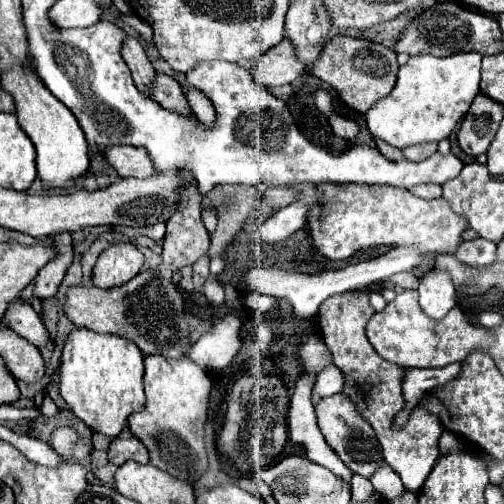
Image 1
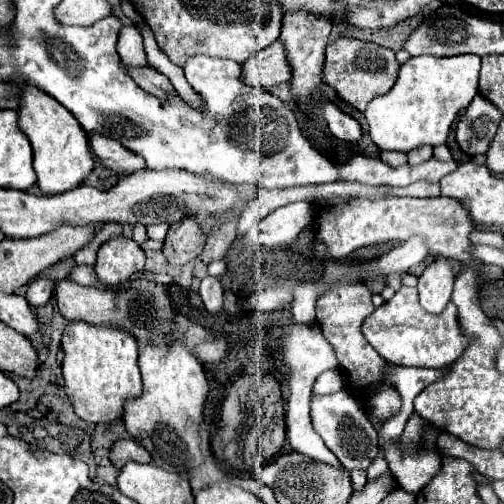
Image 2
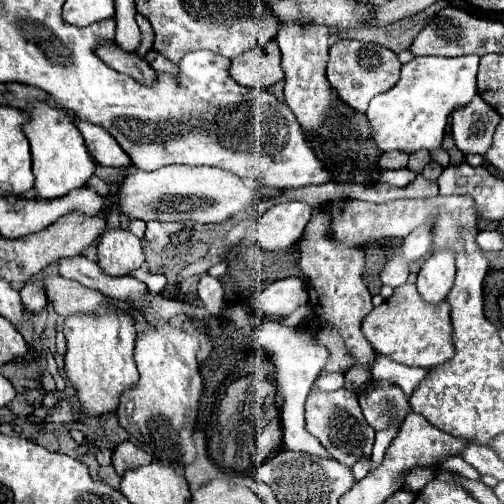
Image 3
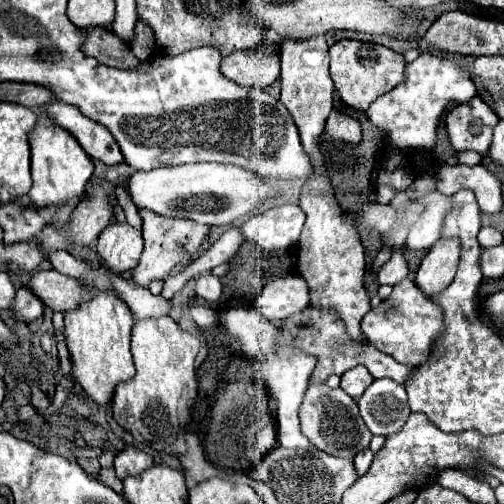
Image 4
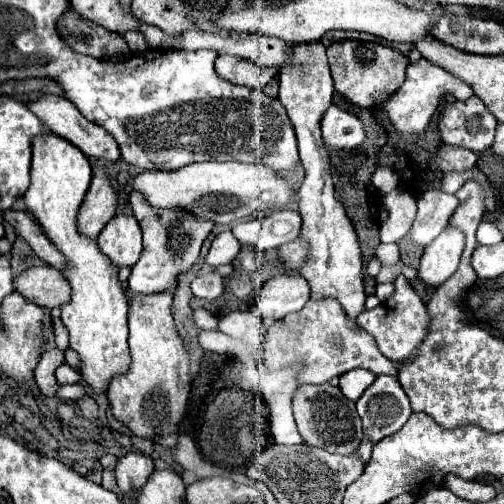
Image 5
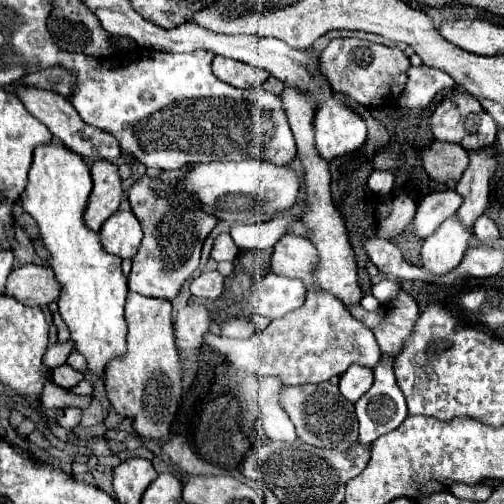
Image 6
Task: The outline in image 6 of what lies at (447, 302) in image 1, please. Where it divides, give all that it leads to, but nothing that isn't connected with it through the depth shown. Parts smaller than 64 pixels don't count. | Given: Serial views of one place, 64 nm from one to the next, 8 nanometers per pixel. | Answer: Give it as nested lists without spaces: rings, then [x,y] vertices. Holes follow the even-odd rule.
[[[454,214],[446,218],[432,236],[422,244],[422,266],[434,276],[442,276],[456,268],[470,248],[474,234],[460,224],[460,218]]]

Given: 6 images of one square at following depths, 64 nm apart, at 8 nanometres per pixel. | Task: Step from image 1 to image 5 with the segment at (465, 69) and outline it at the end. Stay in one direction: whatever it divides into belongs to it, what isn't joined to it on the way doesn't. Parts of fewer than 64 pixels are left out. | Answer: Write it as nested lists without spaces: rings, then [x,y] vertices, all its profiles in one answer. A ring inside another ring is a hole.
[[[422,58],[416,64],[410,64],[406,68],[406,80],[404,80],[404,84],[398,88],[396,94],[392,94],[382,104],[382,110],[388,114],[388,118],[392,120],[394,128],[398,130],[398,134],[404,136],[406,140],[412,140],[414,136],[418,136],[418,134],[424,132],[424,128],[428,126],[432,114],[436,112],[442,96],[446,96],[446,94],[454,96],[456,100],[466,100],[468,96],[472,96],[472,88],[466,82],[458,80],[456,76],[452,76],[450,72],[446,72],[446,70],[442,70],[442,68],[438,68],[432,62],[428,62],[428,60]]]

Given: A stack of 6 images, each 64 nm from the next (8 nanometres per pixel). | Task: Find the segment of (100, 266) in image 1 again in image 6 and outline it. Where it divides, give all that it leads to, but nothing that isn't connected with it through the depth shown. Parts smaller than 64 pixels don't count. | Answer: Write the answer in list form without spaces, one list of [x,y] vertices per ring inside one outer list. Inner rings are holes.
[[[130,210],[114,212],[100,228],[100,242],[106,252],[120,258],[134,258],[142,240],[142,228]]]

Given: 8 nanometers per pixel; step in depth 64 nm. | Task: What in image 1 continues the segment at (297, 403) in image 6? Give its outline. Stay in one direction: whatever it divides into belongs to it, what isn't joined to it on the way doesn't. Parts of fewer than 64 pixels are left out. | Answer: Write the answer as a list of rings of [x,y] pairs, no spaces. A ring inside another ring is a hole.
[[[342,392],[320,398],[318,400],[318,408],[316,408],[316,418],[318,418],[318,428],[324,434],[328,446],[340,456],[340,460],[356,474],[370,478],[374,474],[374,470],[380,466],[382,458],[382,448],[380,442],[376,440],[376,434],[372,432],[372,426],[364,420],[364,416],[360,416],[360,412],[356,412],[356,408],[352,408],[352,400],[348,400],[348,396],[344,396]]]

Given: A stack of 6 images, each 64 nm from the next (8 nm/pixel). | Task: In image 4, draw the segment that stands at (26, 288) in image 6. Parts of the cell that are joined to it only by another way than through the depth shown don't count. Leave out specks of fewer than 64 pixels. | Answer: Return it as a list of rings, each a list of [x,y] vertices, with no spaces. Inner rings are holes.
[[[36,270],[30,274],[24,286],[28,286],[28,290],[34,292],[34,296],[42,300],[42,304],[60,312],[76,308],[78,302],[88,296],[78,280],[56,270]]]

